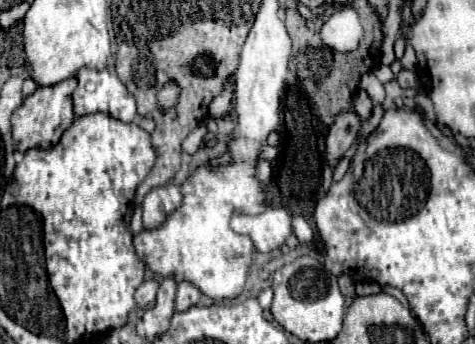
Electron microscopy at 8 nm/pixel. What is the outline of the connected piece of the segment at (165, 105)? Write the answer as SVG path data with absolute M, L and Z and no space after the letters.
M167 83L161 91L159 91L159 105L161 109L169 109L177 103L177 93L179 89L173 85L173 83Z

